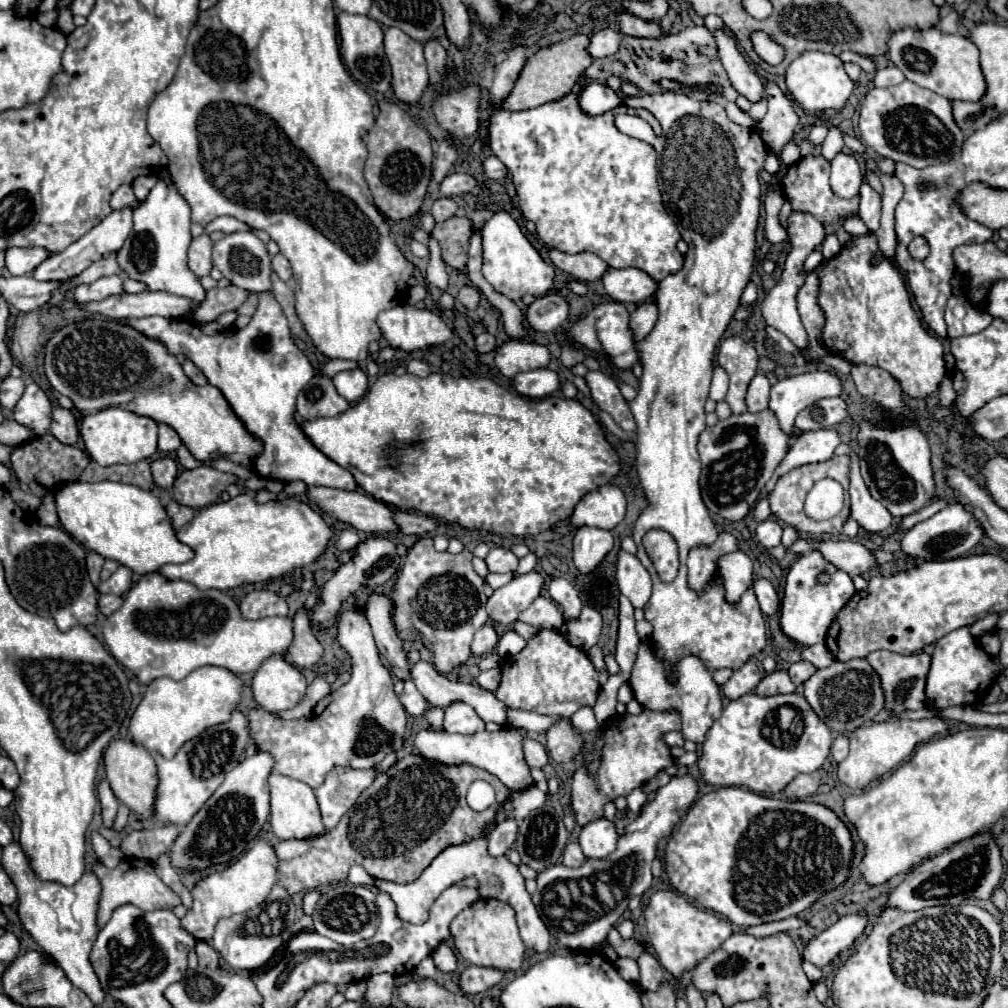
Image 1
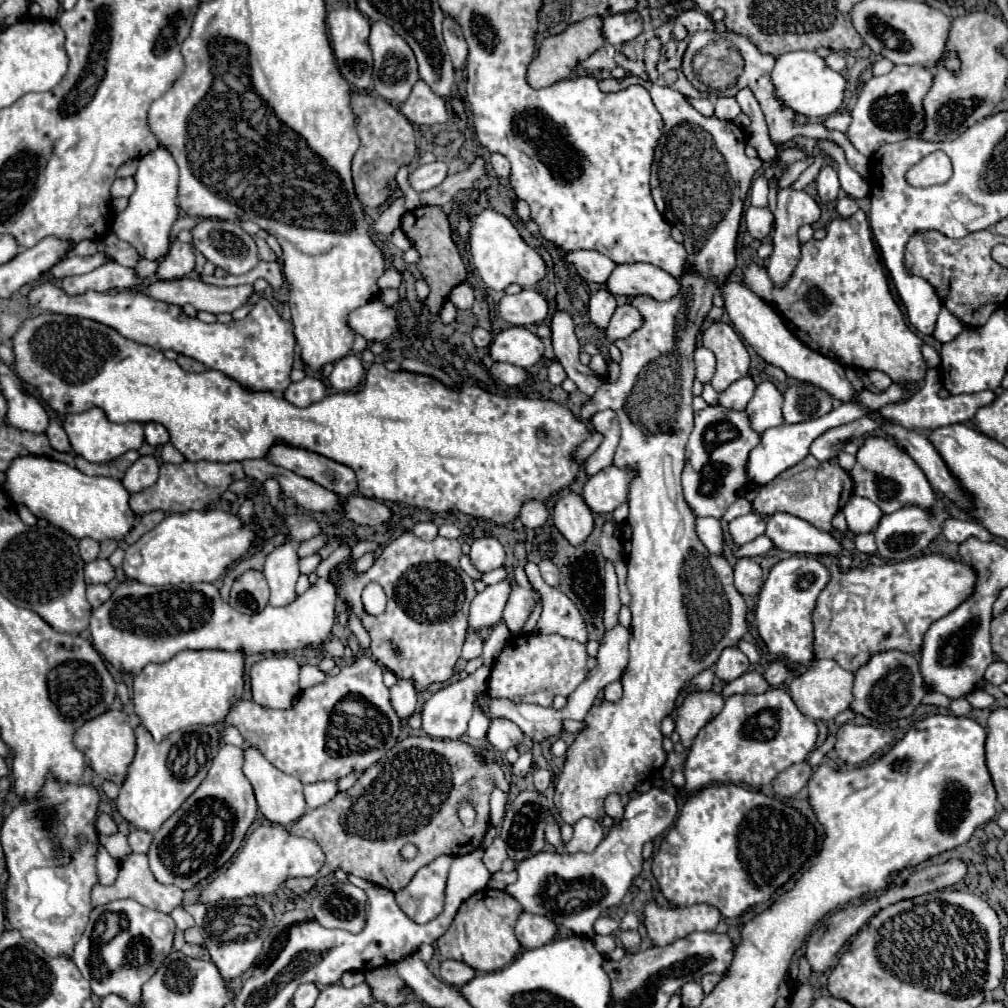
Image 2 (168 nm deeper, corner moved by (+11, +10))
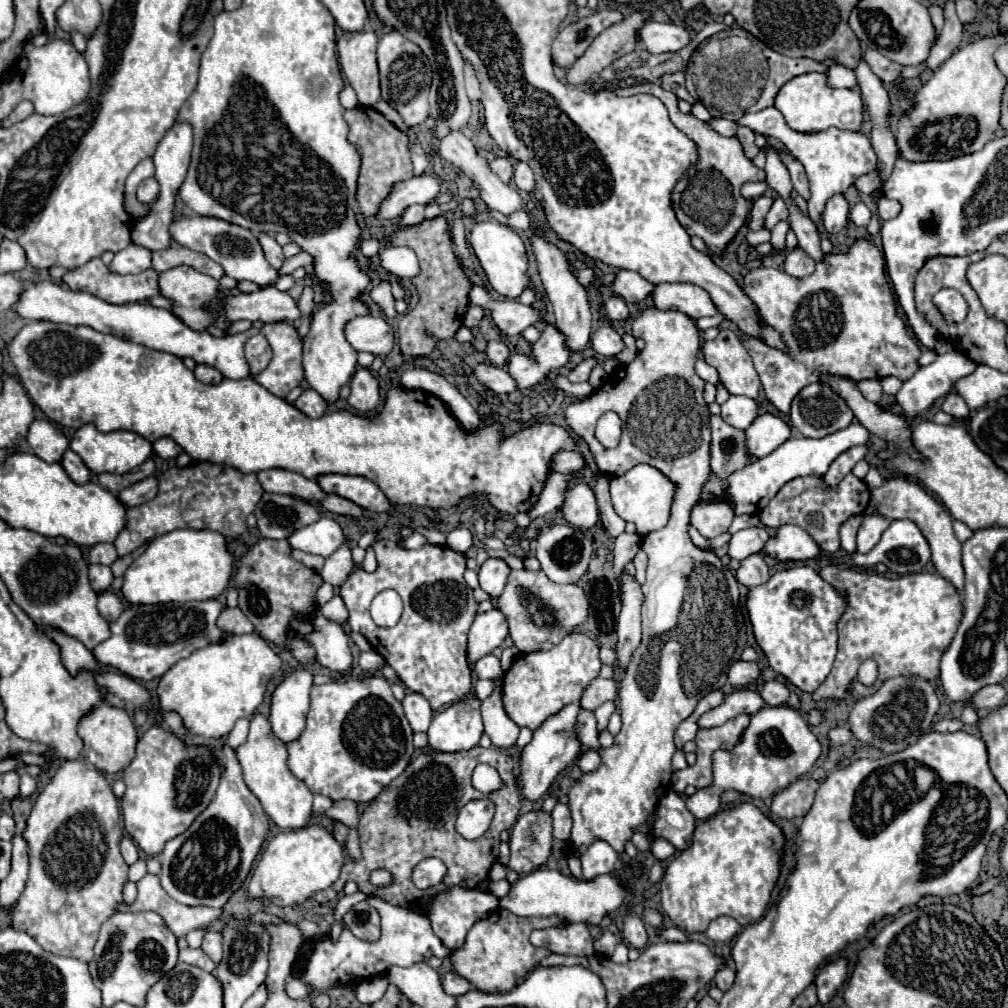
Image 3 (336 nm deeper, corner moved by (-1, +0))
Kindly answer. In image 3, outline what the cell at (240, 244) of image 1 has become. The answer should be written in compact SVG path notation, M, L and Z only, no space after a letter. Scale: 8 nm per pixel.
M184 216L184 218L176 218L170 224L170 234L180 246L210 256L214 262L218 262L224 268L226 276L230 278L250 280L250 282L256 282L258 286L270 286L270 284L276 284L278 280L278 270L274 270L266 262L258 238L242 226L230 224L220 218L212 218L212 216Z

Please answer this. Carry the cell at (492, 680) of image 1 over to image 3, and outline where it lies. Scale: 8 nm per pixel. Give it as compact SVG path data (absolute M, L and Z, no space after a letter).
M468 698L438 712L428 728L428 744L436 752L460 752L478 744L484 732L480 700Z

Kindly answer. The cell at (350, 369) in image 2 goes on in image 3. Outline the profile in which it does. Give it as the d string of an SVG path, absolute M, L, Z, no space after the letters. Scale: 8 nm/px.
M358 368L358 372L354 374L354 378L350 382L350 388L352 388L352 392L350 392L348 404L354 410L358 410L360 414L376 410L376 406L380 404L380 394L378 394L380 388L368 368Z

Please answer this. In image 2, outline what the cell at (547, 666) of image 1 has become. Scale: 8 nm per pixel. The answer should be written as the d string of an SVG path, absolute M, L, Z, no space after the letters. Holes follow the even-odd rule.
M532 632L510 638L492 666L488 678L488 694L492 698L508 698L514 702L528 702L548 708L552 706L552 698L548 696L568 696L582 684L582 680L588 674L586 660L586 646L560 634ZM538 692L542 692L542 696L546 694L546 698L540 698Z

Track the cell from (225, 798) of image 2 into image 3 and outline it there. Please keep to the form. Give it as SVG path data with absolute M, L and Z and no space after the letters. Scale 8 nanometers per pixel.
M224 744L224 774L214 800L182 834L170 840L158 856L162 864L162 888L180 904L186 906L212 906L222 908L230 896L244 884L256 854L260 852L268 834L268 816L264 814L258 798L246 788L242 768L234 750Z

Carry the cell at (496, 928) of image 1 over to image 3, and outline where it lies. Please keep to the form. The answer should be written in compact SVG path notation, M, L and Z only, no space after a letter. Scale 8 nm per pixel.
M496 910L488 918L480 920L478 924L472 926L472 930L466 936L466 944L450 954L454 972L466 978L476 990L482 992L510 992L528 972L532 972L542 958L550 956L552 952L544 946L532 946L528 936L532 930L540 926L558 926L564 928L566 922L560 920L558 916L548 916L548 918L520 918L514 916L506 910Z

